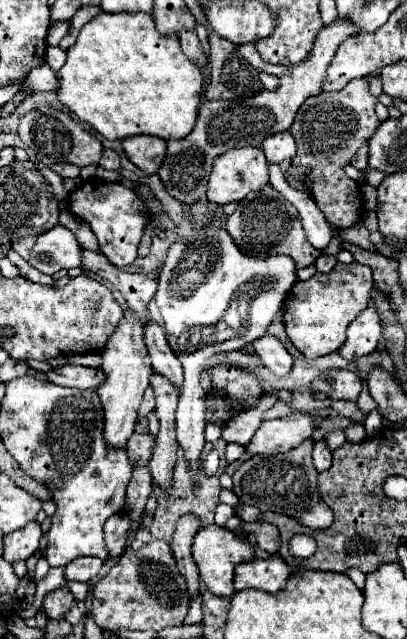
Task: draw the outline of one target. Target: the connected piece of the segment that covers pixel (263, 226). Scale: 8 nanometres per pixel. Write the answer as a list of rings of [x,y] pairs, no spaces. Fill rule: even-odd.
[[[265,190],[265,192],[251,192],[239,206],[237,210],[227,218],[227,232],[231,234],[233,242],[245,256],[255,256],[255,258],[269,258],[277,254],[287,254],[295,260],[297,270],[307,268],[315,264],[319,254],[336,256],[341,250],[341,239],[335,236],[327,248],[320,252],[315,250],[309,242],[307,236],[301,228],[301,220],[297,214],[297,208],[289,208],[287,200],[281,198],[275,190]]]

